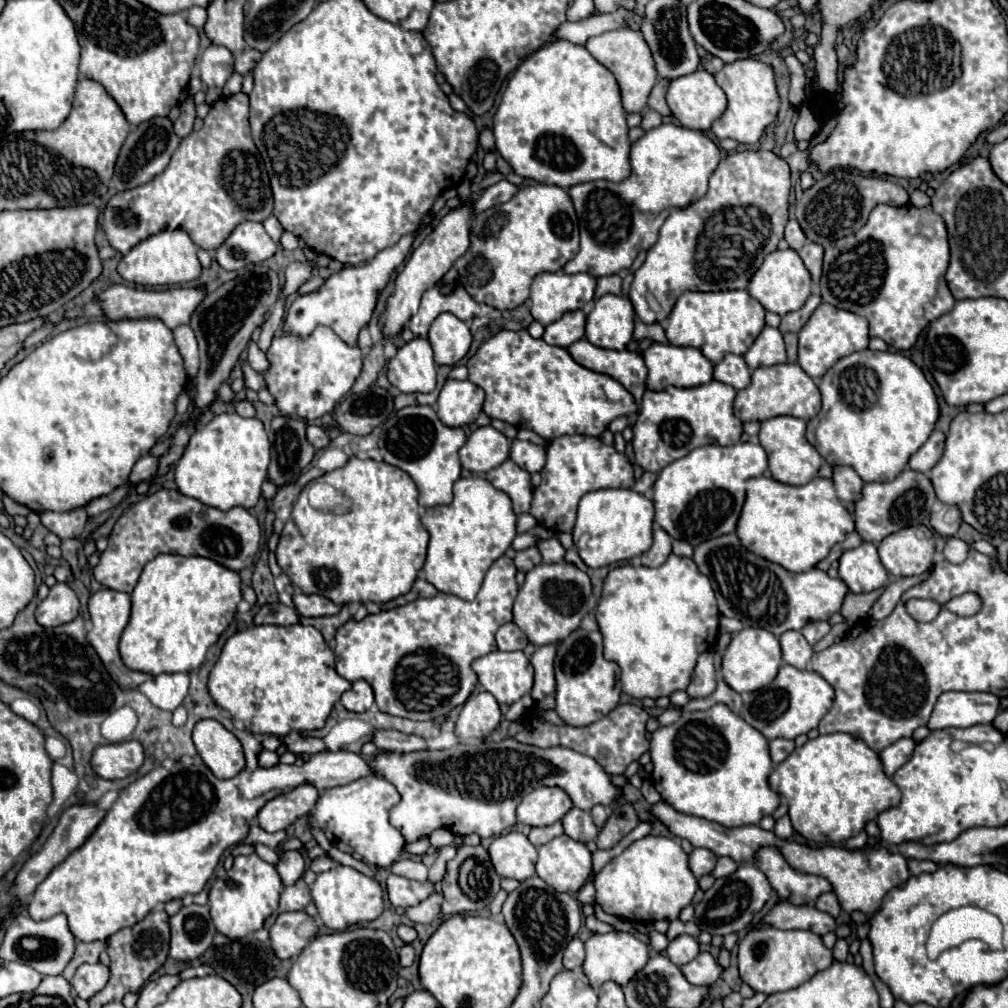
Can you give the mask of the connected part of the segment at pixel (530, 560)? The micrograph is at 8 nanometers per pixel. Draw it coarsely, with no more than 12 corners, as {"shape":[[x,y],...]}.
{"shape":[[538,547],[518,551],[514,565],[518,571],[530,571],[542,563]]}

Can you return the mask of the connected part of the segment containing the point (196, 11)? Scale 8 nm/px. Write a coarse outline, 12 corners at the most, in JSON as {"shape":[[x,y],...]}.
{"shape":[[192,7],[188,23],[198,29],[206,23],[208,11],[204,7]]}

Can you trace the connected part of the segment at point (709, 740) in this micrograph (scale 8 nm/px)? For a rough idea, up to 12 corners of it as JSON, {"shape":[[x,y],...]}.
{"shape":[[722,703],[652,733],[678,813],[756,825],[780,805],[768,739]]}

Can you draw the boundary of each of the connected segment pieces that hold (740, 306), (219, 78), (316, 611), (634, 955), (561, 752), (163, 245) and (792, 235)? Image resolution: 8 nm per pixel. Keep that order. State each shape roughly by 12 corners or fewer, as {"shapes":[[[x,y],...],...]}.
{"shapes":[[[746,289],[688,291],[668,317],[672,345],[712,363],[744,355],[766,325]],[[210,45],[198,61],[208,87],[224,87],[234,73],[232,53]],[[296,593],[292,597],[302,617],[336,615],[340,605],[322,595]],[[594,933],[584,973],[626,985],[650,959],[632,933]],[[516,739],[370,757],[408,843],[500,835],[544,785],[622,795],[592,757]],[[160,231],[118,265],[122,279],[162,287],[196,281],[186,231]],[[790,217],[784,239],[794,251],[800,251],[806,235],[798,221]]]}

